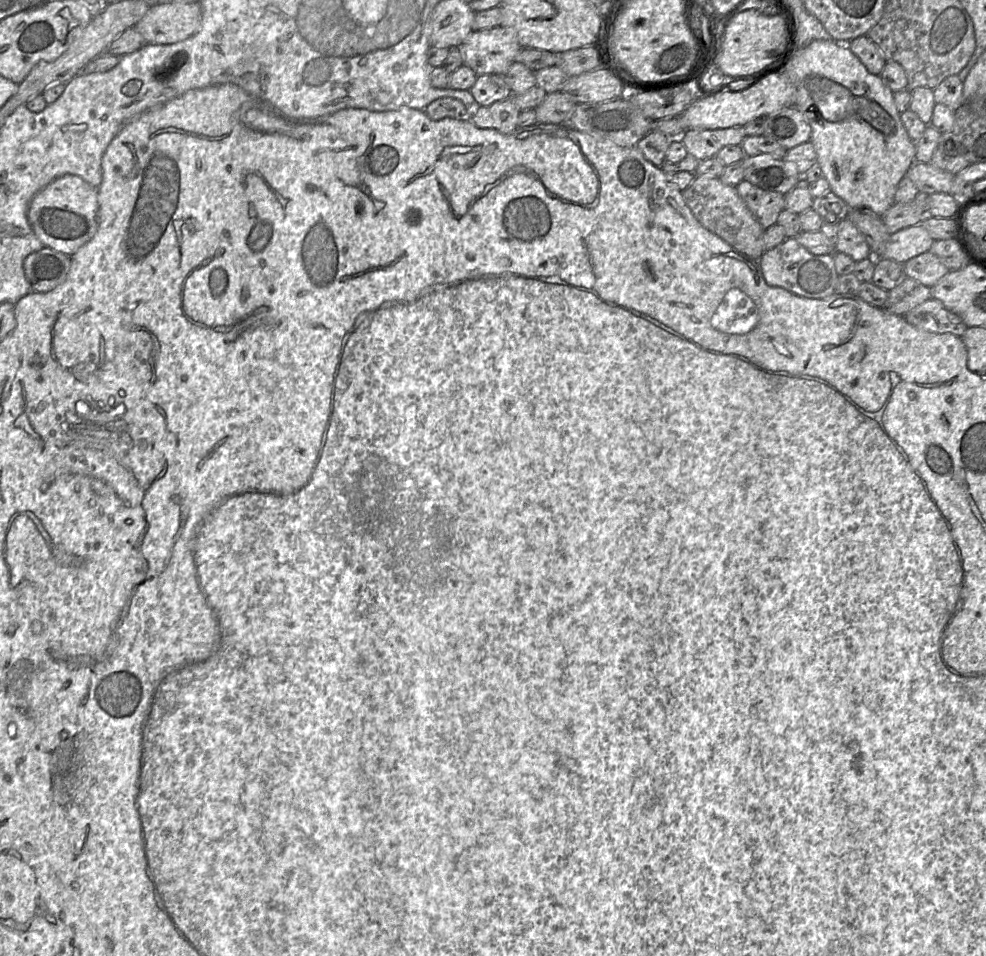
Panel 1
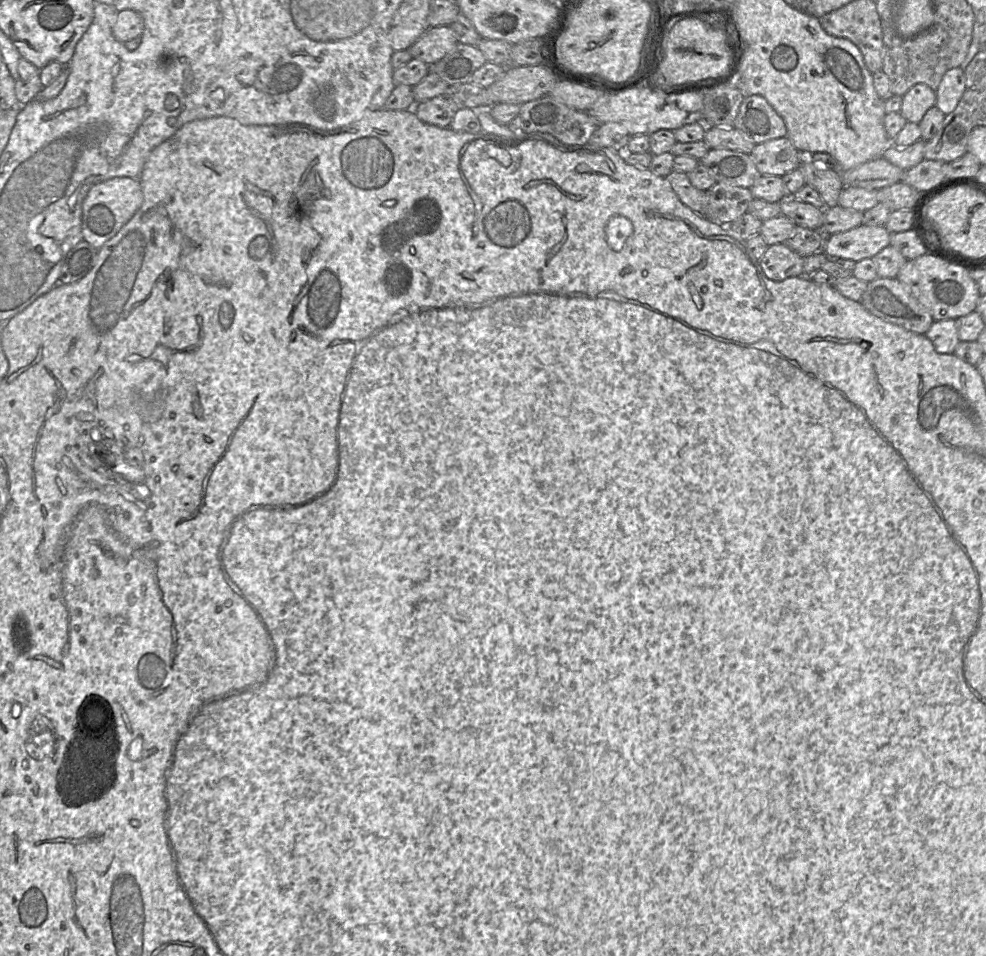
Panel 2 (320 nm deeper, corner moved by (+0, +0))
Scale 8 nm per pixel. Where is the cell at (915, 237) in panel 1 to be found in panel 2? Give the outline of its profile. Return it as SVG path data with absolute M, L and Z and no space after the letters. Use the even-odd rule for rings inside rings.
M861 224L845 232L825 235L822 251L831 259L858 262L872 258L890 245L891 233L885 226Z

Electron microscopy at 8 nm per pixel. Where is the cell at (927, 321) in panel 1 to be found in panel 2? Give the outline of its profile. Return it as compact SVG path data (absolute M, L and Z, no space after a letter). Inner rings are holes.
M877 277L868 282L859 302L876 317L917 334L925 334L934 322L930 313L897 278Z

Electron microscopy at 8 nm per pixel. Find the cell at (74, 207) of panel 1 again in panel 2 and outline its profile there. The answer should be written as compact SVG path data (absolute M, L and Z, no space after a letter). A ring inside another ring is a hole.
M117 177L95 185L82 206L83 240L99 250L131 220L143 203L142 187L138 178Z

